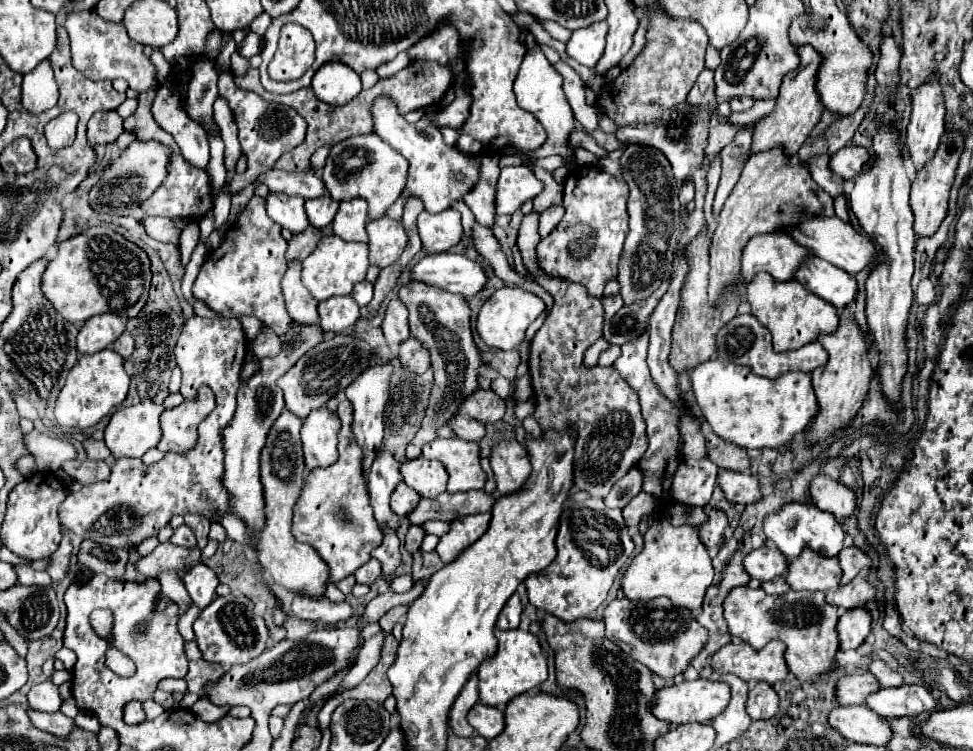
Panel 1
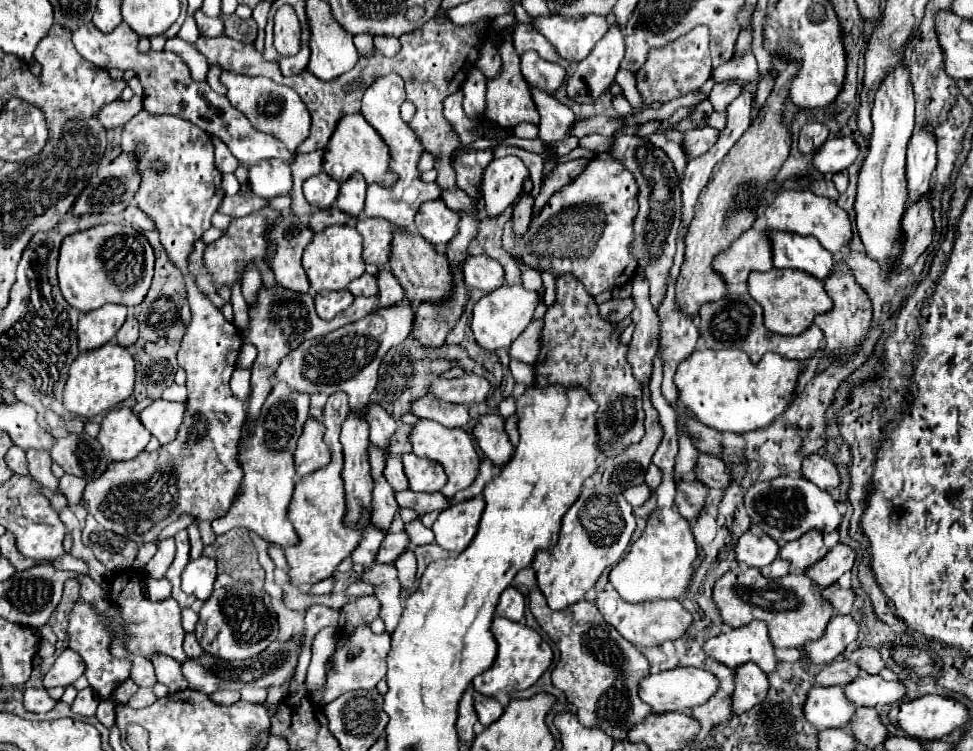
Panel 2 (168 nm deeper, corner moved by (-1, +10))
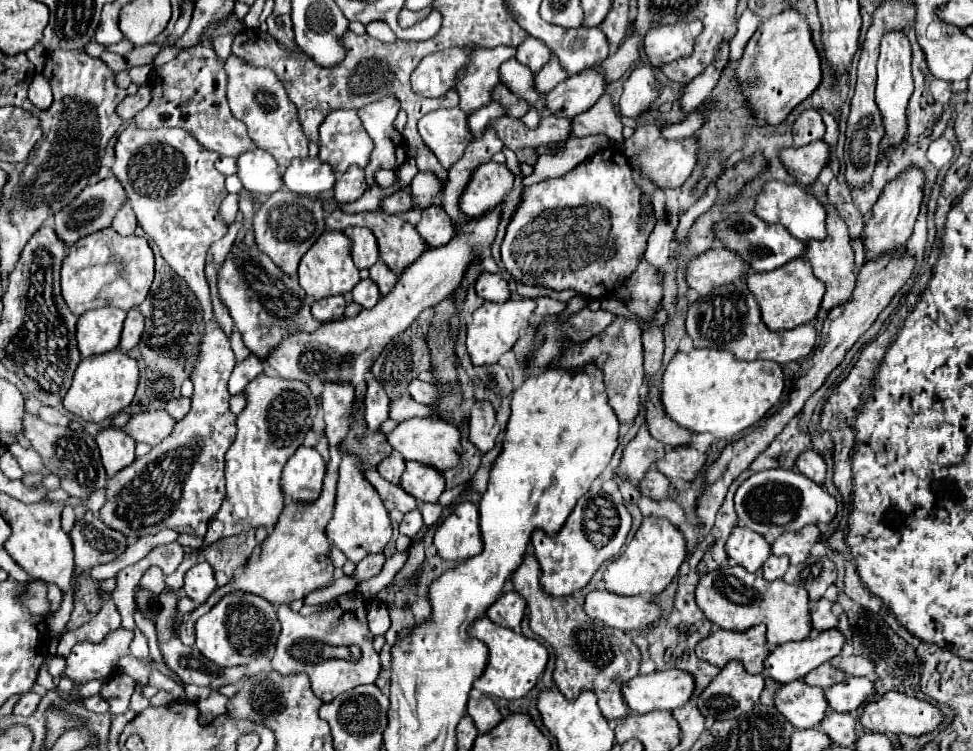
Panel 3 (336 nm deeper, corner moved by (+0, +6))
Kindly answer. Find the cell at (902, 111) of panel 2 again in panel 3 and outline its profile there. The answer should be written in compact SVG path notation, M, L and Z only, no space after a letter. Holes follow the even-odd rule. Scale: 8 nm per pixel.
M886 33L880 45L880 59L878 59L878 83L876 83L876 105L882 113L884 123L884 137L880 141L880 155L886 155L886 149L898 145L902 137L906 137L906 109L910 101L910 93L914 91L912 79L912 51L906 39L906 33Z

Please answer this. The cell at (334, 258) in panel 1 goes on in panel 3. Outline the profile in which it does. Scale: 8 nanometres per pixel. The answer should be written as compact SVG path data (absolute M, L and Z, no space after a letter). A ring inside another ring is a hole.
M324 231L322 237L304 253L298 267L298 281L306 295L316 301L330 295L346 295L360 281L360 271L350 257L350 239L344 233Z

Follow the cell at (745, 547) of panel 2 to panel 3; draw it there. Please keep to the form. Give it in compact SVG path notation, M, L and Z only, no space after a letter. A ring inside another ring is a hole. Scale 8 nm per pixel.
M736 527L728 537L726 553L734 563L746 567L748 571L758 571L770 557L770 543L758 533Z

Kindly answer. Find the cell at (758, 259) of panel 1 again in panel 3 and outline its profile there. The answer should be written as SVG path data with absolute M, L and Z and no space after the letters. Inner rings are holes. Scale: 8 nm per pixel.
M712 247L688 263L688 285L706 295L718 285L728 285L746 277L748 271L750 265L746 265L738 253L726 247Z

